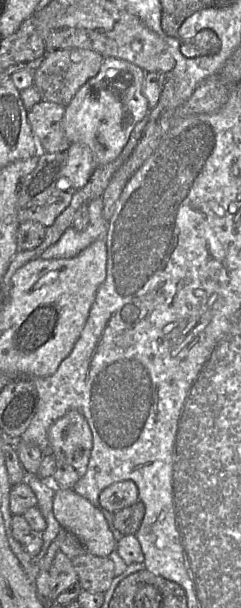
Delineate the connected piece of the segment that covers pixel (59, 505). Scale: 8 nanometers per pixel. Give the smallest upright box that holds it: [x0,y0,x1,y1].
[53,489,117,557]

